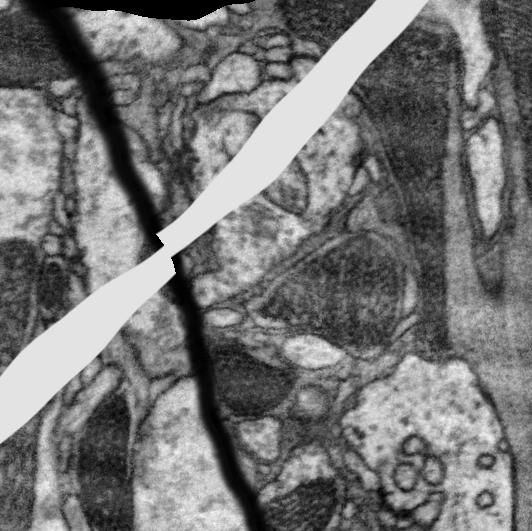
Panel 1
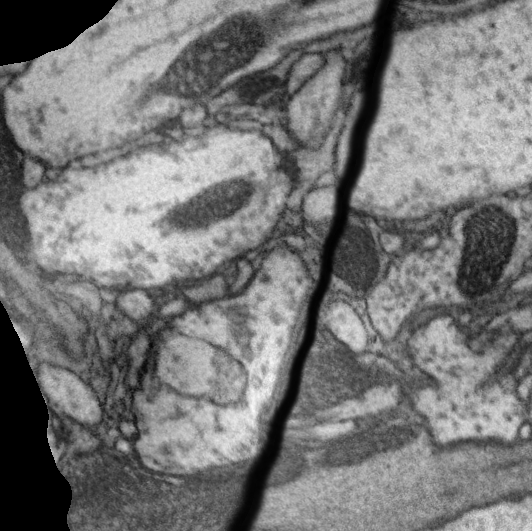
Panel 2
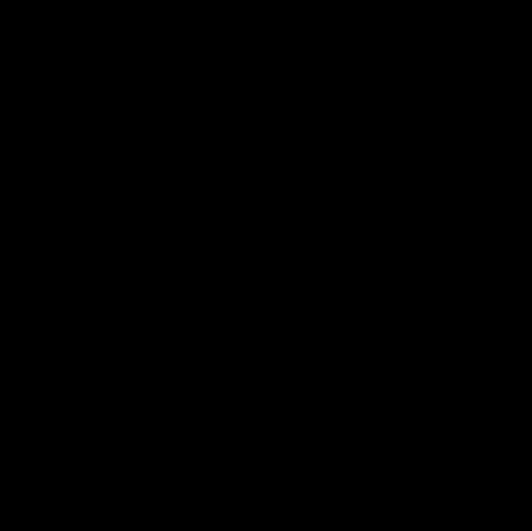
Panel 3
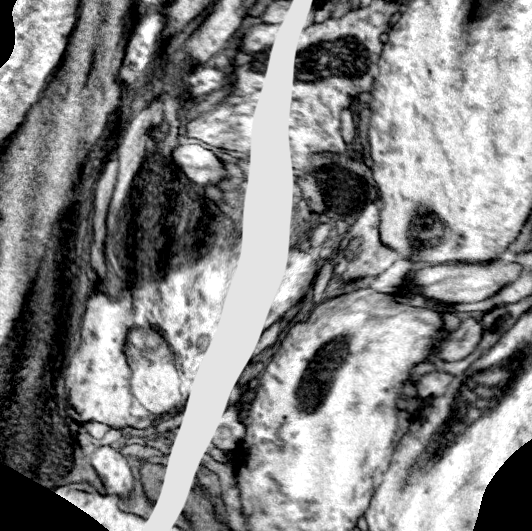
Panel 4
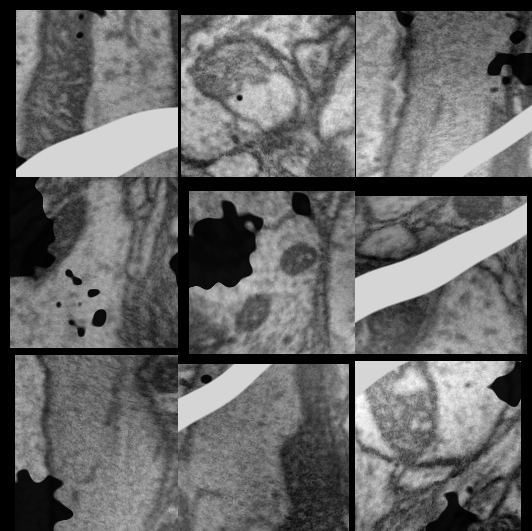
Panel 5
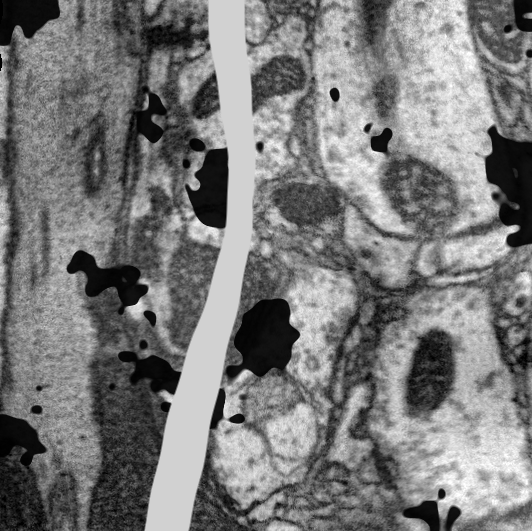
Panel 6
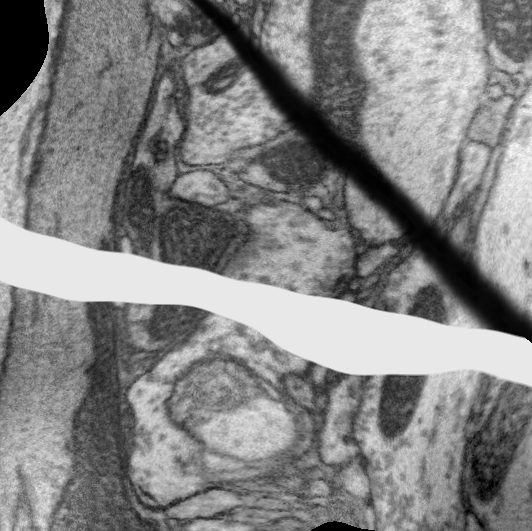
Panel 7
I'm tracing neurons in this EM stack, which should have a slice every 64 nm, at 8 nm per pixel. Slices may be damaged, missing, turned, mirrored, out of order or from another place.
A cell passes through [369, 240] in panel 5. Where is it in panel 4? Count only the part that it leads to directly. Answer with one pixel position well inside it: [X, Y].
[202, 167]

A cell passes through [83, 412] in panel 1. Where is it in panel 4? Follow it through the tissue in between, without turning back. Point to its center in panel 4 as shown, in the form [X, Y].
[465, 283]

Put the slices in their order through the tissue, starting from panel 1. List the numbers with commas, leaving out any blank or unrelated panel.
1, 2, 4, 6, 7, 5

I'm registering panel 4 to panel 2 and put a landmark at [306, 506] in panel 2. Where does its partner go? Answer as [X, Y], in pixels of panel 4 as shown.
[40, 190]

